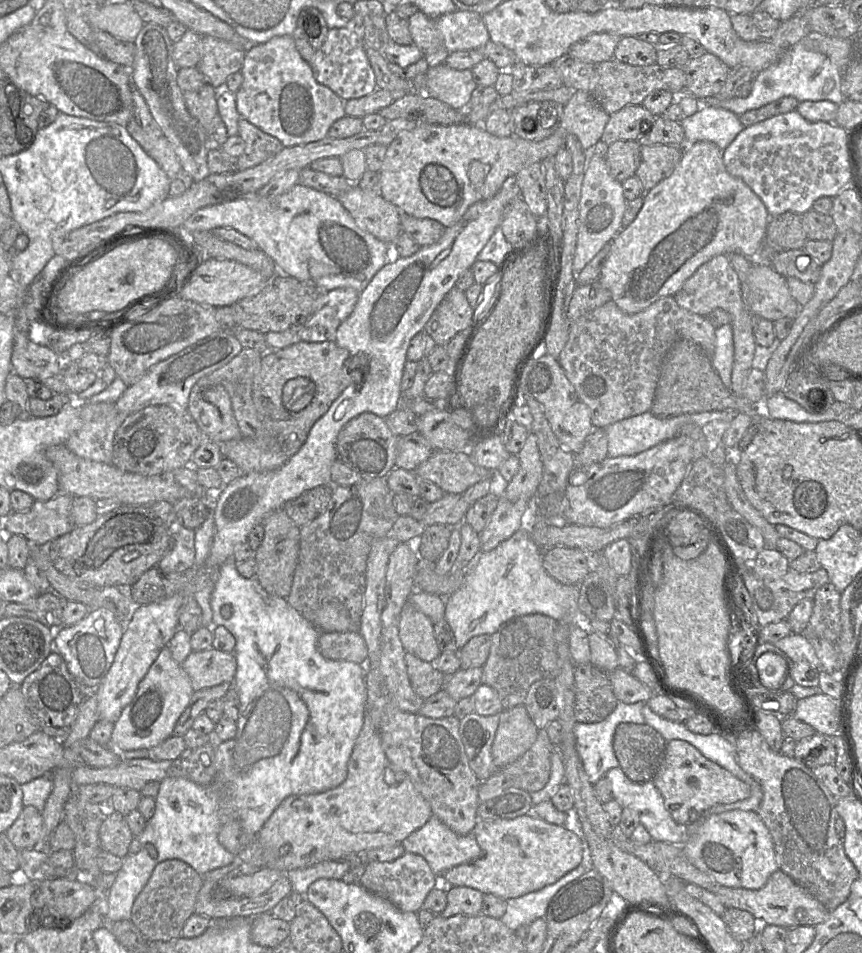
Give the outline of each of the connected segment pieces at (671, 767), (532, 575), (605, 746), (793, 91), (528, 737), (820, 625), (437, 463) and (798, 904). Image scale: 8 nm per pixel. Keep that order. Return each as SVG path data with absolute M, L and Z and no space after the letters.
M679 739L667 742L663 761L652 781L663 796L666 809L675 822L682 827L694 823L705 810L713 806L734 803L750 796L750 787L746 783L725 768L707 759L696 747L687 741Z
M521 527L510 538L501 542L493 550L488 552L480 552L471 562L469 562L468 567L465 569L465 578L461 587L449 597L444 598L435 594L426 593L420 590L414 590L413 593L410 594L407 602L415 606L416 609L418 609L427 617L429 617L434 624L440 621L441 619L445 618L454 632L456 646L458 650L460 650L472 637L483 634L492 635L498 630L498 628L504 622L517 616L523 616L527 614L544 614L546 616L554 618L556 621L558 621L558 623L567 623L572 626L575 625L580 620L585 620L584 618L581 617L581 612L578 608L580 586L561 584L547 573L542 564L542 550L538 547L538 545L533 541L533 539L530 536L531 528L533 527Z
M619 701L615 710L603 721L592 724L579 722L575 724L574 732L577 741L577 751L589 781L594 786L610 769L620 767L613 749L613 738L617 726L624 722L635 724L646 723L642 713L645 704L646 702L642 701L632 704L625 704Z
M798 42L785 49L776 63L756 74L752 81L751 92L747 97L718 99L715 95L700 100L700 102L702 102L702 105L711 105L729 110L739 116L786 96L794 97L799 102L830 101L839 106L844 101L841 92L841 73L826 55L809 49L803 42Z
M525 705L503 710L492 745L495 765L503 768L523 756L535 743L539 729Z
M828 582L816 591L813 600L813 612L802 634L807 639L823 638L832 643L836 642L841 633L841 592L831 582Z
M434 451L414 471L445 493L462 494L474 484L491 478L493 471L474 463L469 451Z
M780 869L769 877L761 889L750 890L721 886L715 894L726 908L748 911L760 925L775 925L785 929L799 926L815 927L826 921L831 912Z

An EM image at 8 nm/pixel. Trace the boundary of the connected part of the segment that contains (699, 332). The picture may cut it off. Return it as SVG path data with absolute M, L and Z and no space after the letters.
M674 296L660 298L635 314L624 313L614 301L609 300L570 324L568 339L558 362L579 399L589 408L592 425L605 428L622 419L650 411L662 362L675 342L689 339L711 357L715 348L715 329L706 316L680 307Z

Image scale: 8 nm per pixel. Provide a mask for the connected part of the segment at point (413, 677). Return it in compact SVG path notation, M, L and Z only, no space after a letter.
M408 652L405 654L405 661L412 688L418 696L427 699L443 689L447 676L432 663Z

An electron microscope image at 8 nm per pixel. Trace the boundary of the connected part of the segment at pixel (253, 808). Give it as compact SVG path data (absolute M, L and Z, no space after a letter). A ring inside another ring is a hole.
M232 556L217 569L215 572L214 588L210 598L213 611L212 626L225 627L236 640L233 654L236 658L237 667L233 686L236 688L240 700L239 716L236 721L236 735L230 740L216 742L216 759L220 764L220 771L235 786L235 806L237 807L243 830L247 834L258 835L274 810L285 798L291 795L308 795L325 792L338 787L345 781L348 772L348 762L364 723L367 702L366 667L354 662L333 661L324 658L317 648L321 632L291 607L285 598L267 593L256 578L247 579L241 576L237 571L237 564ZM224 604L229 604L233 608L233 613L229 618L223 618L220 613L220 609Z

